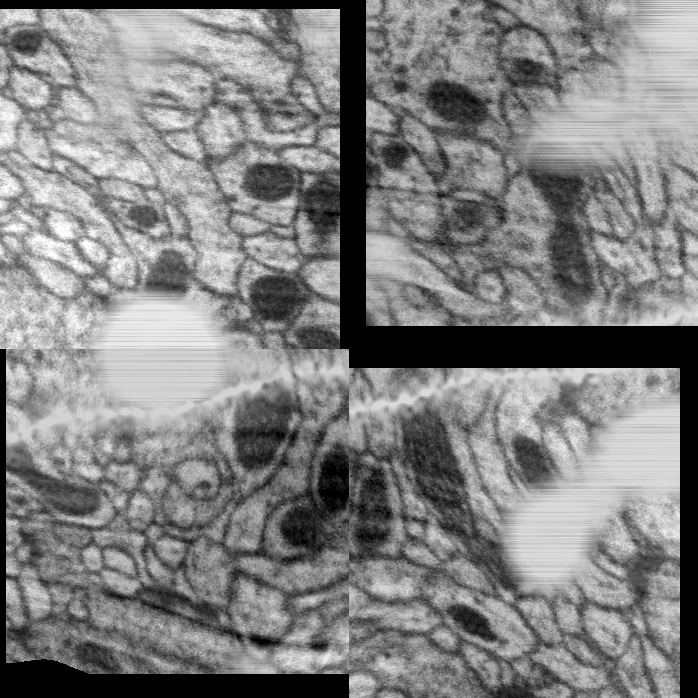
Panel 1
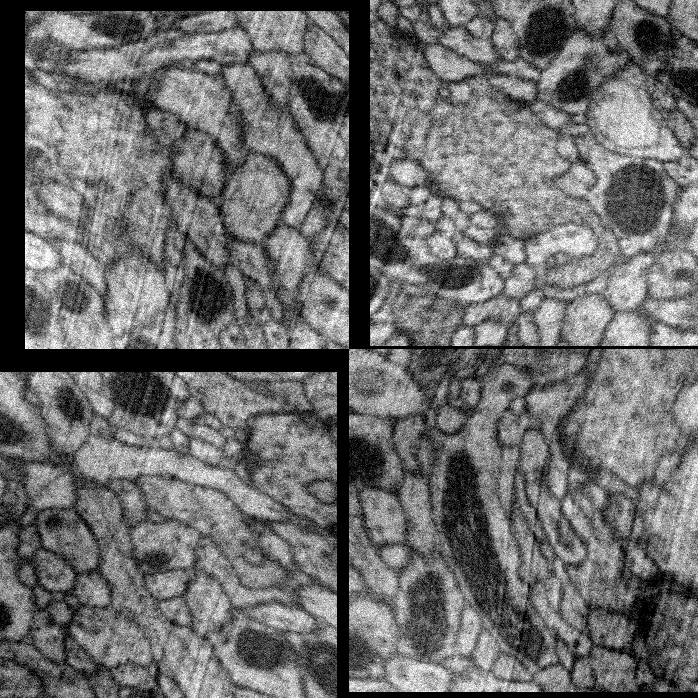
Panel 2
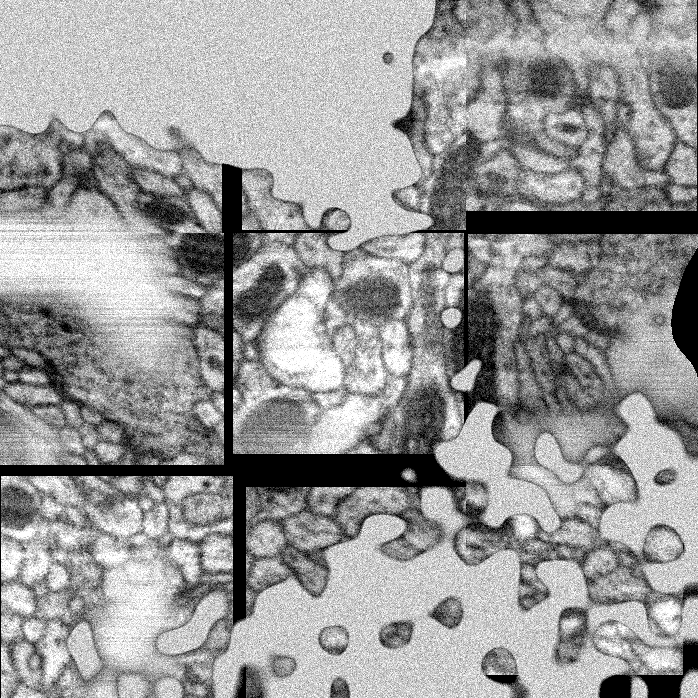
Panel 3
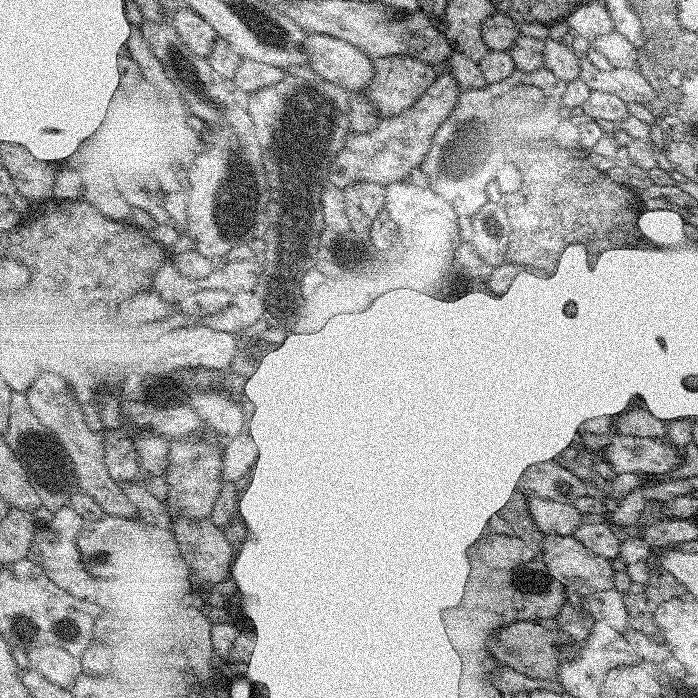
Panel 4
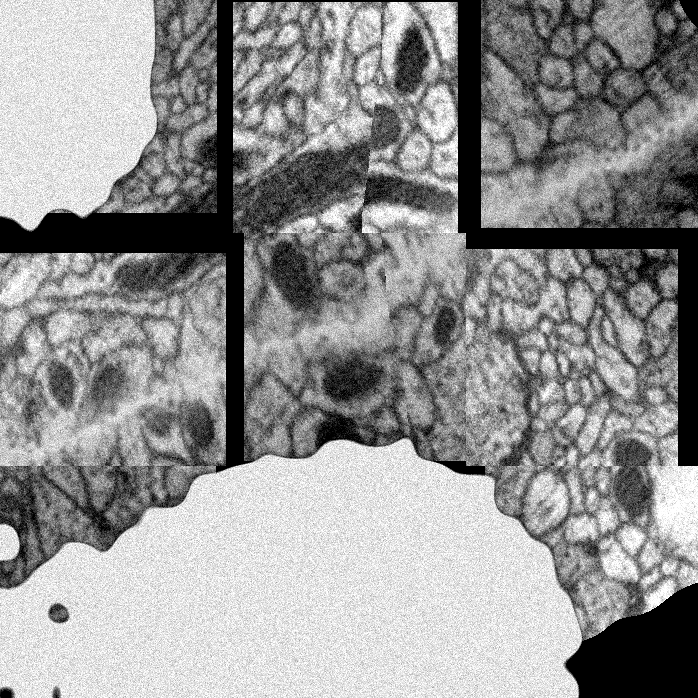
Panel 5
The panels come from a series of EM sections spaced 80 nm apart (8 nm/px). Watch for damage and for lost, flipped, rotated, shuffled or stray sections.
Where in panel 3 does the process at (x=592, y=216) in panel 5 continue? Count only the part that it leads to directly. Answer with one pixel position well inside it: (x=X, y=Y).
(x=268, y=574)

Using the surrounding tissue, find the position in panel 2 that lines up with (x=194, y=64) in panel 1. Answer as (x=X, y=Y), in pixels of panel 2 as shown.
(x=182, y=525)

